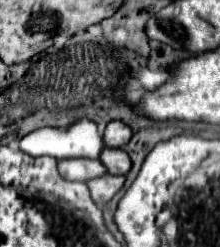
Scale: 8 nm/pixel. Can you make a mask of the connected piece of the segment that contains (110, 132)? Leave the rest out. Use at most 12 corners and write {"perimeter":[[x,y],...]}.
{"perimeter":[[113,120],[105,128],[103,142],[123,148],[133,132],[125,122]]}

